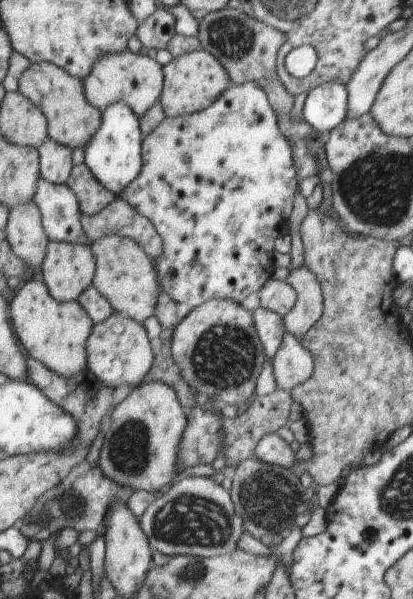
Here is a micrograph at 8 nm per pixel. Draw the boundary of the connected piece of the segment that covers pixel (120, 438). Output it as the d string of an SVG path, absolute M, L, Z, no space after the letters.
M151 381L151 383L141 383L132 389L131 393L121 403L115 405L112 411L111 421L106 424L105 440L99 465L105 471L105 475L115 481L117 485L129 485L133 491L155 491L166 490L177 471L177 453L179 445L186 432L187 419L185 413L177 401L177 395L173 387L167 387L163 381Z

